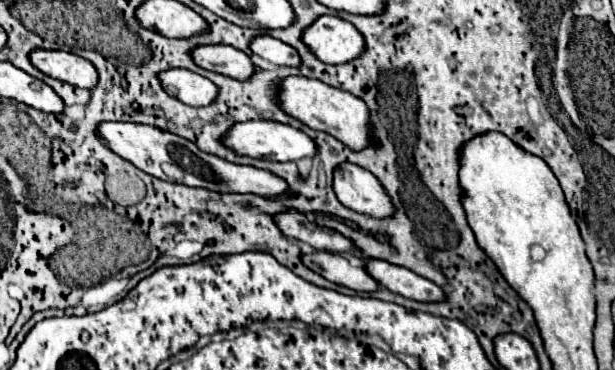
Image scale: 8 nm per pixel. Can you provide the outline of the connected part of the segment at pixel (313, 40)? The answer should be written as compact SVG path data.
M321 16L305 32L305 44L325 64L345 64L365 52L363 34L339 16Z

